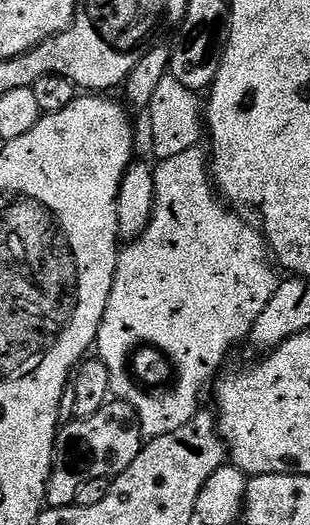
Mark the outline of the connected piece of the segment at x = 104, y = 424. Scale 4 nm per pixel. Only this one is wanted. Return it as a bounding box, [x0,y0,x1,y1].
[46,399,145,509]

